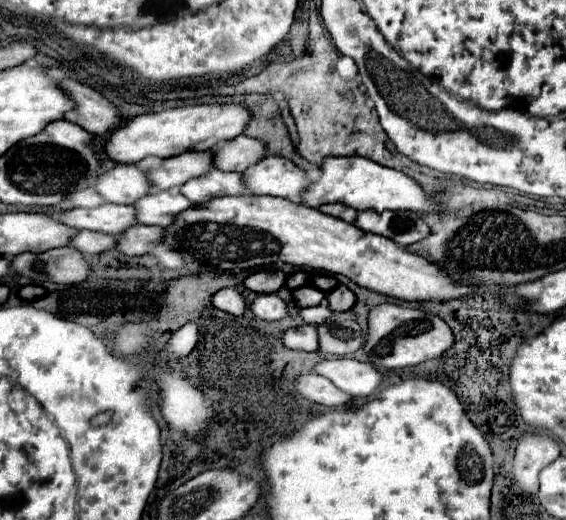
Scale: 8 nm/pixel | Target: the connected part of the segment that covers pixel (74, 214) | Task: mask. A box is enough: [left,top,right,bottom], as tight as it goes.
[58,204,136,234]

